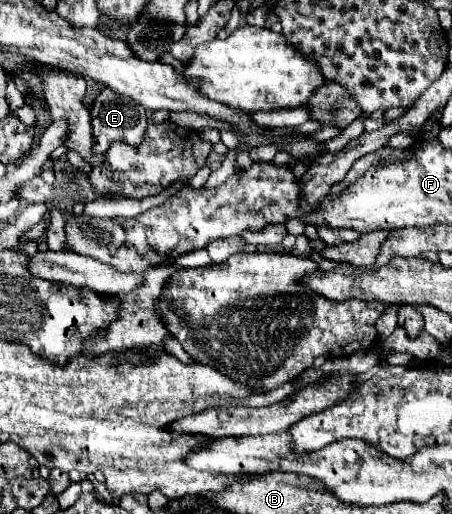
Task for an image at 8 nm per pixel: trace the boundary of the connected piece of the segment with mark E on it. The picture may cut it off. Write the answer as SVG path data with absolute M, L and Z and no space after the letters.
M103 89L91 109L93 119L93 151L105 153L111 143L125 141L139 145L149 125L145 107L117 95L113 89Z

